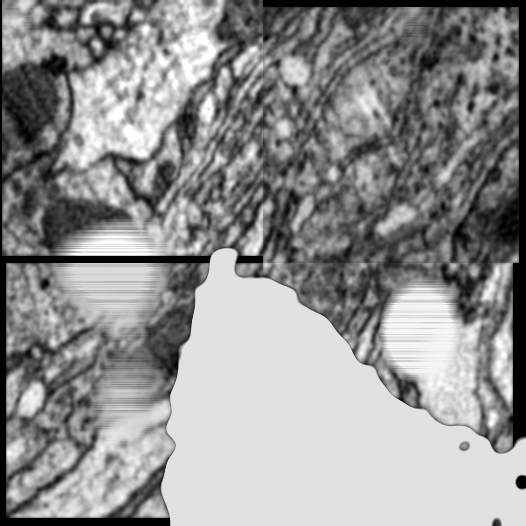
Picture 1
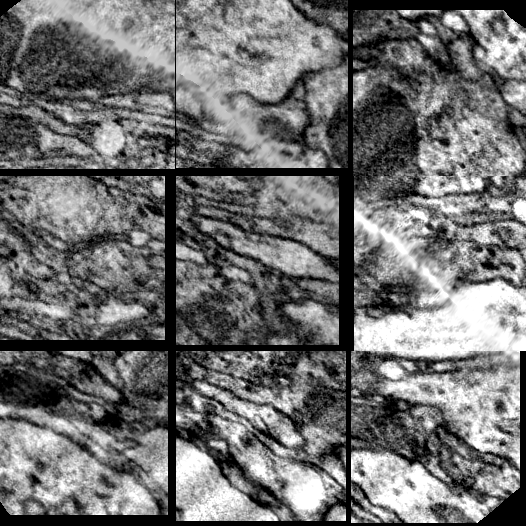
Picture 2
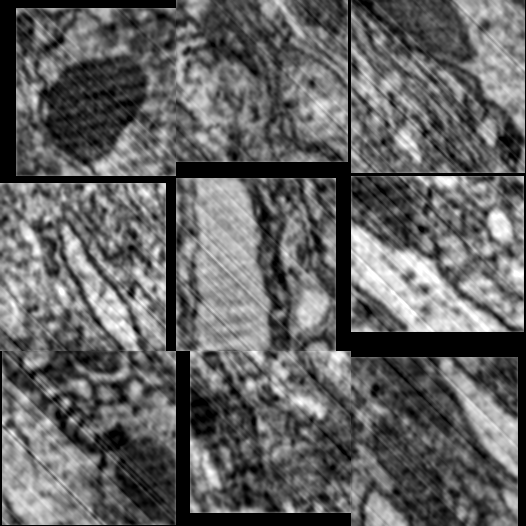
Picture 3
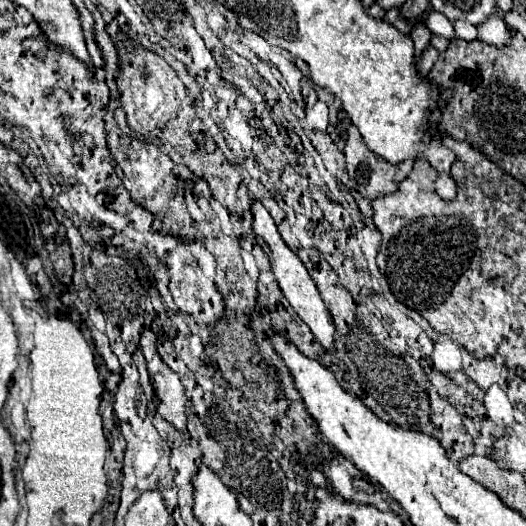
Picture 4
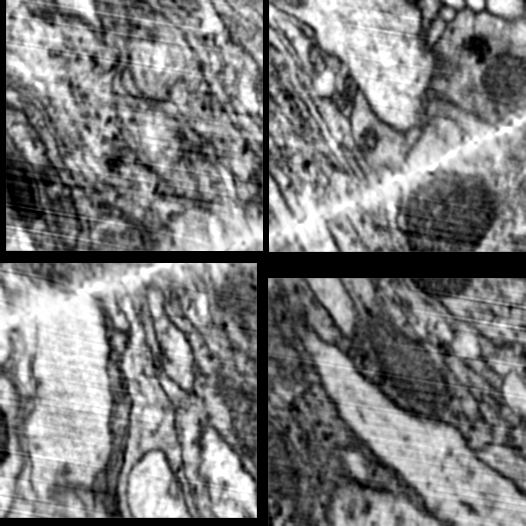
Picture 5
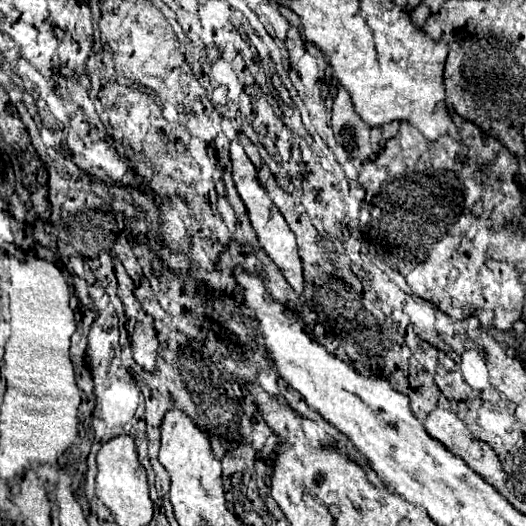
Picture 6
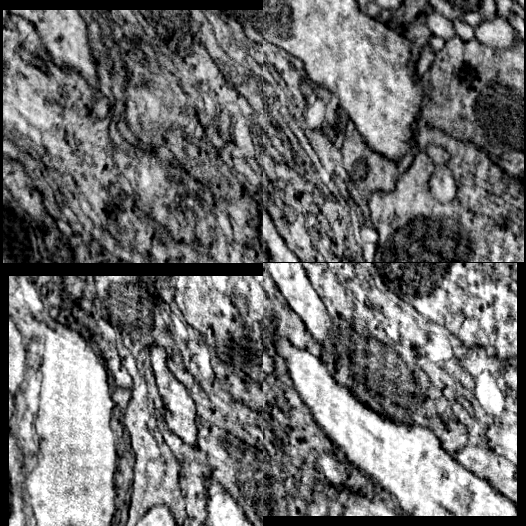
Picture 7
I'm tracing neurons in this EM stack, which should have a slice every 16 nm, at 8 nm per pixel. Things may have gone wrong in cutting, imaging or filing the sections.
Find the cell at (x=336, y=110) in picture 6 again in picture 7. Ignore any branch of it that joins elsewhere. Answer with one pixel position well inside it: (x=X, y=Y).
(x=371, y=172)

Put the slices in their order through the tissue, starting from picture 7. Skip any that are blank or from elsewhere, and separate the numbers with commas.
7, 5, 4, 3, 6, 1, 2

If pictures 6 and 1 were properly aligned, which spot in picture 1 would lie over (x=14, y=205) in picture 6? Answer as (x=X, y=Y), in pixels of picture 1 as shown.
(x=479, y=264)

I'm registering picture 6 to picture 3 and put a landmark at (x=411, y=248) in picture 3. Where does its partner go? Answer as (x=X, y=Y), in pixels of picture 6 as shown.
(x=384, y=385)

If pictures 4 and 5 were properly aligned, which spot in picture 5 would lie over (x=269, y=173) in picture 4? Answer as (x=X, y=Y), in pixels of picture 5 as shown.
(x=274, y=139)

